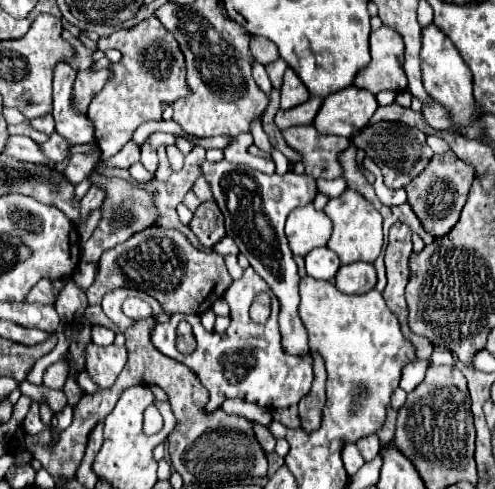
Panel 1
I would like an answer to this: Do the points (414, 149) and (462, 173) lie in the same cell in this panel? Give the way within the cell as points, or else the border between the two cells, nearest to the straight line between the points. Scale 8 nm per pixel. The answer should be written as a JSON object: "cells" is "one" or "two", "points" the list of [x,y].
{"cells":"two","points":[[405,188],[410,182],[413,182],[417,175],[424,172],[434,154]]}

